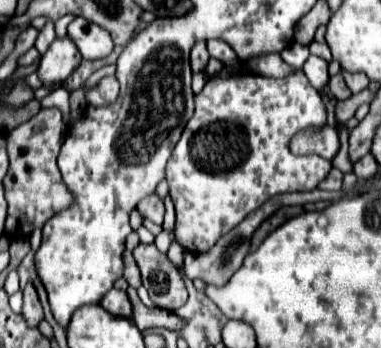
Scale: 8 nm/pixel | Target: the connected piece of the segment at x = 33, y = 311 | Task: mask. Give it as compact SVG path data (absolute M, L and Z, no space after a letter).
M31 283L23 289L23 311L21 311L21 315L29 327L39 327L39 323L43 321L43 309L41 309L39 297L35 293L35 287Z

